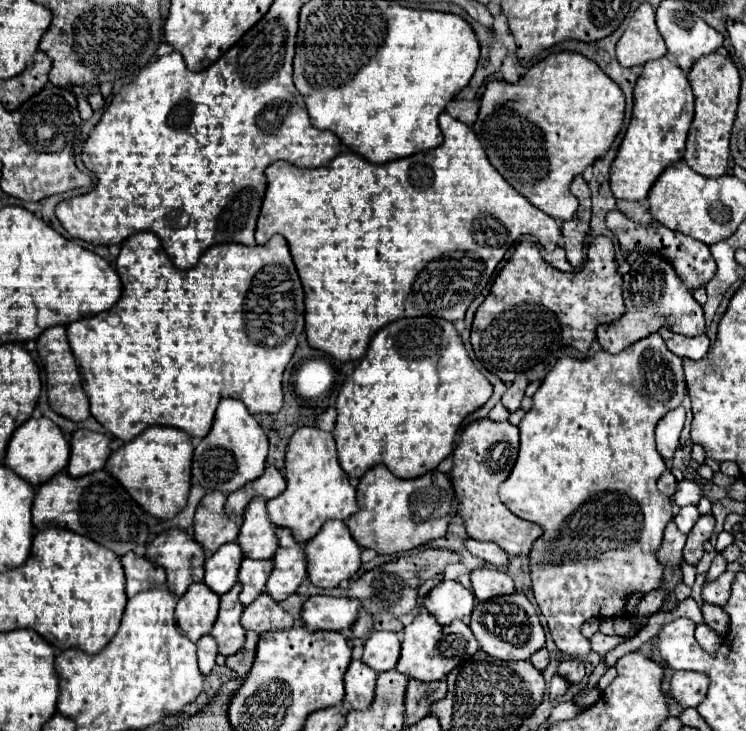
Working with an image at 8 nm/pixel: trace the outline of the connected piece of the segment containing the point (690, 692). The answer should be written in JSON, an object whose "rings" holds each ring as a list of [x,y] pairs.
{"rings":[[[674,672],[672,676],[672,698],[684,708],[696,708],[706,692],[710,680],[702,672]]]}

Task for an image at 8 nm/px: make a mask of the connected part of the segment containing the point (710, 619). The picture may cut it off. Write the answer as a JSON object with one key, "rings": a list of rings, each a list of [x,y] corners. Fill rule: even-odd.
{"rings":[[[704,604],[702,606],[702,614],[704,614],[704,622],[718,634],[726,634],[728,630],[728,614],[720,608],[720,606],[712,606],[712,604]]]}

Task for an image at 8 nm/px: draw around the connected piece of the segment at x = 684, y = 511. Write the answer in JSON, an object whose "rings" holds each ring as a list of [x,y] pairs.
{"rings":[[[690,504],[690,506],[680,508],[680,512],[678,512],[678,516],[674,518],[674,522],[676,522],[676,526],[678,526],[678,530],[680,530],[680,532],[688,534],[688,532],[692,530],[692,526],[696,524],[696,520],[698,520],[698,518],[700,518],[698,508]]]}

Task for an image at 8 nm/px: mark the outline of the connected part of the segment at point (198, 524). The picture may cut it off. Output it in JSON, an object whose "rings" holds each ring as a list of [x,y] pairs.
{"rings":[[[208,492],[194,516],[194,540],[202,544],[206,554],[214,554],[220,546],[234,542],[242,526],[242,516],[226,516],[226,496],[222,492]]]}

